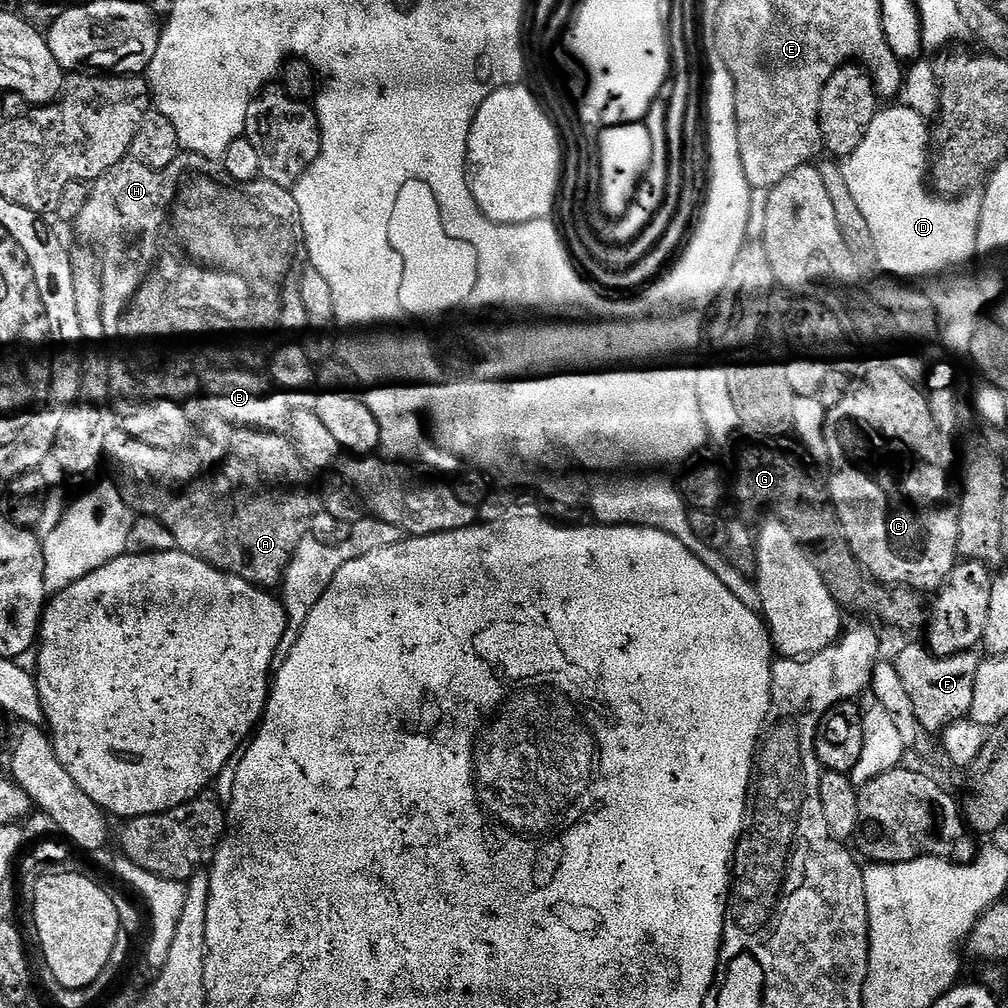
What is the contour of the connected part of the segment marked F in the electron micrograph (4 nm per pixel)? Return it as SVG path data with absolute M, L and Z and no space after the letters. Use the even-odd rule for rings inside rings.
M923 643L908 644L894 657L894 663L902 683L910 694L914 714L925 733L943 733L945 728L969 715L974 699L975 676L978 674L981 657L975 651L957 656L938 657Z

